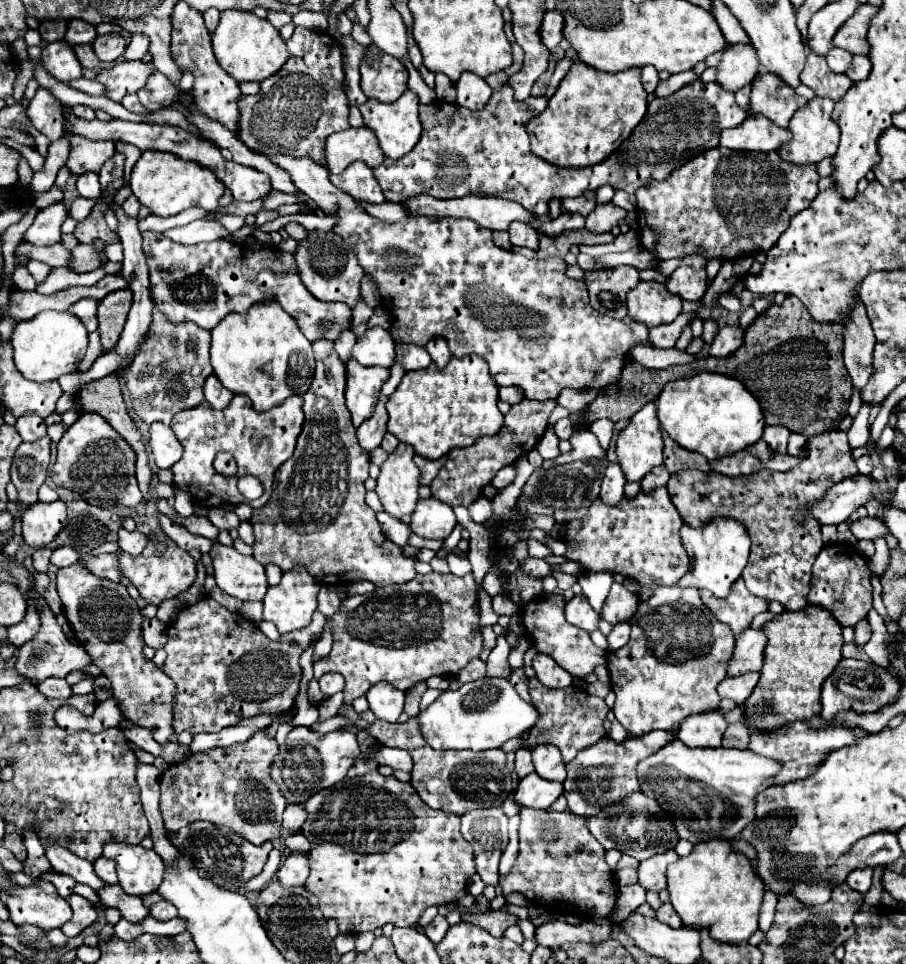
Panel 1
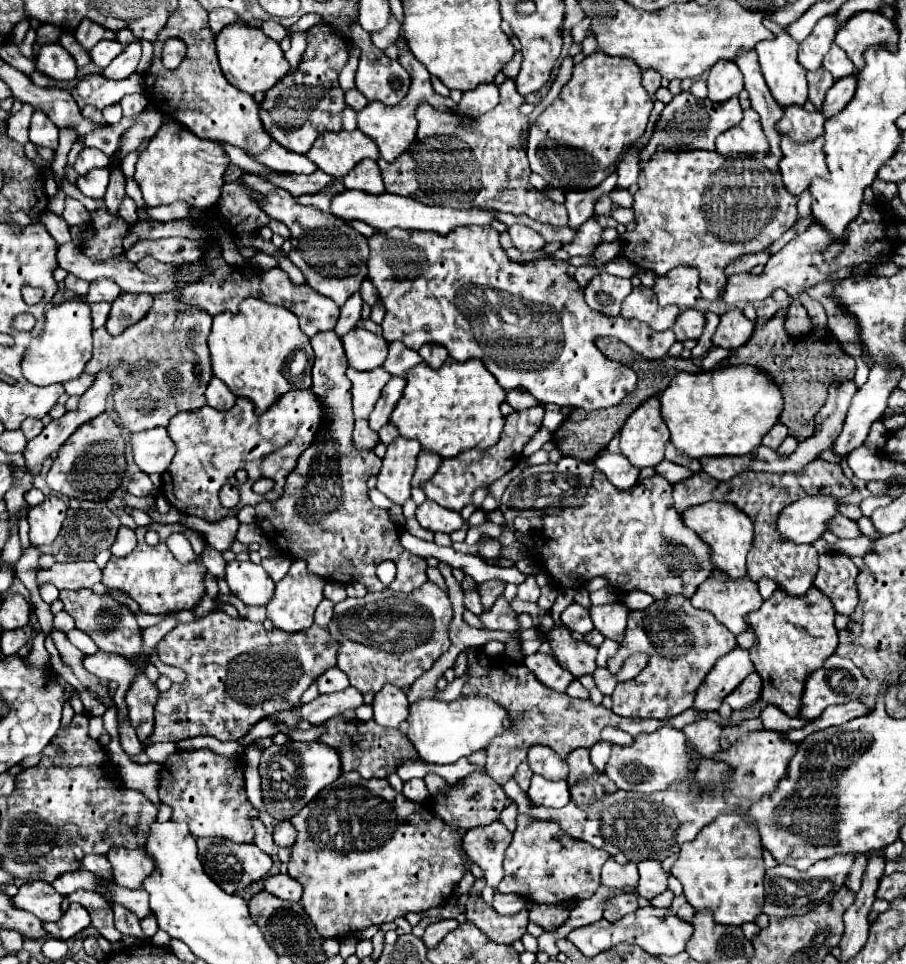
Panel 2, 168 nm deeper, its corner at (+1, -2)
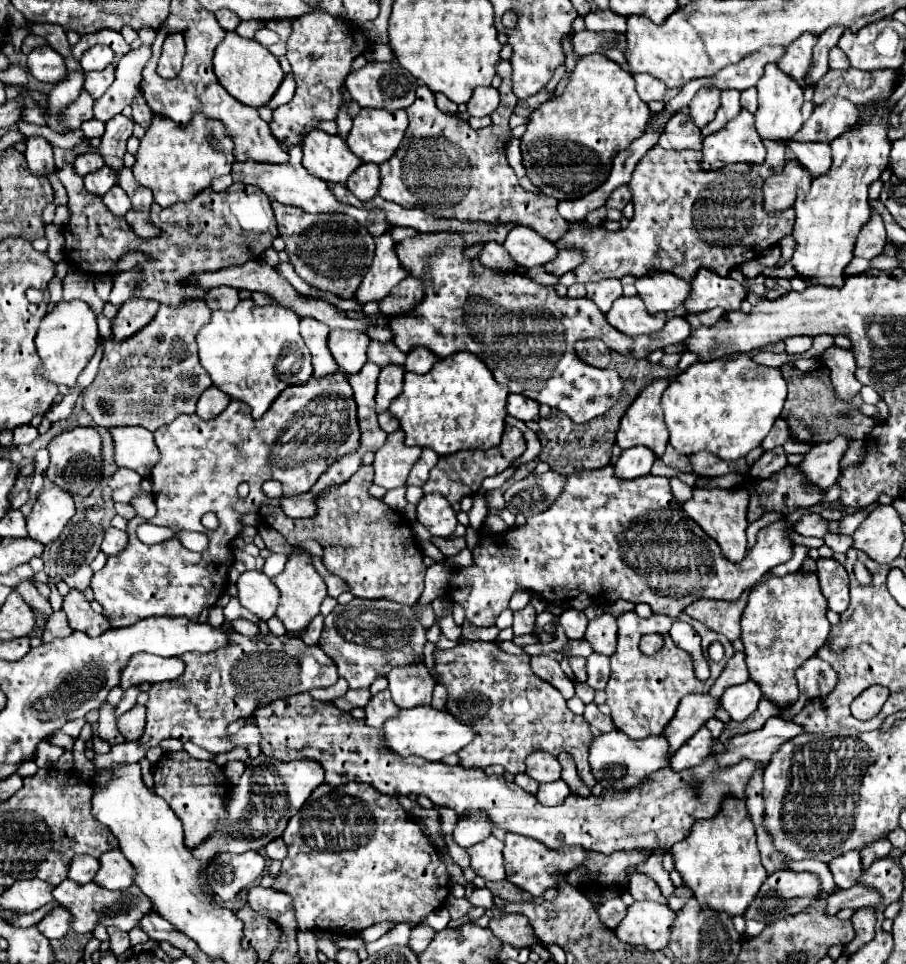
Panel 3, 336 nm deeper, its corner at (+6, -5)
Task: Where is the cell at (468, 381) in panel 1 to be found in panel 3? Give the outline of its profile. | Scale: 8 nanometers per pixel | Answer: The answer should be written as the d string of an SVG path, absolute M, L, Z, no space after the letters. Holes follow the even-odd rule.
M458 353L452 357L438 359L430 373L406 373L404 375L404 391L390 403L390 413L400 421L400 427L406 433L408 445L430 447L438 455L450 455L464 449L492 449L500 443L504 425L506 425L506 397L508 391L502 387L492 371L482 363L476 355Z

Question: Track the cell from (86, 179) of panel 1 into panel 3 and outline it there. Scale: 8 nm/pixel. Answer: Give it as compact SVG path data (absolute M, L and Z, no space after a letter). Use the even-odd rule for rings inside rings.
M102 167L90 175L84 177L84 185L90 193L102 197L110 187L114 187L118 183L118 175L114 175L114 171L110 171L110 167Z

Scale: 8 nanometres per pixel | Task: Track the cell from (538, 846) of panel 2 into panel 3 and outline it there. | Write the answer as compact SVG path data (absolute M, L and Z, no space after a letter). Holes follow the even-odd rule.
M506 833L504 839L504 867L508 881L512 881L516 887L528 891L532 897L542 897L548 887L556 887L556 873L558 871L572 871L574 867L582 865L586 859L586 849L582 847L562 847L558 851L538 843L536 839Z

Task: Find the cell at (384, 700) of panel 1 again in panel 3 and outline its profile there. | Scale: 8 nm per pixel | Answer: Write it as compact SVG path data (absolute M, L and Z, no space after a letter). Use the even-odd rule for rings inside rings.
M386 689L386 691L376 693L376 695L368 701L368 705L364 707L364 711L366 711L366 717L364 717L366 725L370 725L370 727L382 727L384 721L386 721L388 717L394 717L400 709L398 709L398 705L392 701L390 691Z

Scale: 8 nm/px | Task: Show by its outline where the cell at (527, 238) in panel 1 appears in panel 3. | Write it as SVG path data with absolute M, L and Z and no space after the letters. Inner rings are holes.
M514 227L508 233L504 247L518 265L528 269L544 265L558 255L558 249L530 227Z

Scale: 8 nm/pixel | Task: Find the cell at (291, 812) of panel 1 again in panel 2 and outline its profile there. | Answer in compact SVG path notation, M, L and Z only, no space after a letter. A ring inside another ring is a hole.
M283 820L277 824L275 828L275 834L273 834L273 840L277 846L289 846L293 844L297 838L297 832L295 832L295 826L289 822L289 820Z

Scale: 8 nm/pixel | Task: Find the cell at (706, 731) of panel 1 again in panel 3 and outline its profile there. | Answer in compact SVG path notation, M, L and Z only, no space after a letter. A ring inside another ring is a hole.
M700 727L672 757L670 757L670 767L674 771L684 771L700 765L708 755L714 739L706 727Z

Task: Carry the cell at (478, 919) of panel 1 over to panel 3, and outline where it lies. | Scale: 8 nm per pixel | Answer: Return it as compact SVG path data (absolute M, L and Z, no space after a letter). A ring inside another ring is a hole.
M504 915L502 919L490 919L492 933L514 947L530 947L538 943L530 921L524 915Z

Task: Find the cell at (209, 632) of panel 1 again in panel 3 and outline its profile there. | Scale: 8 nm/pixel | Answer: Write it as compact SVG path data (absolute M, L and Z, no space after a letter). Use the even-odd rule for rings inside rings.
M230 633L230 643L214 653L206 655L182 655L182 661L186 663L186 671L182 677L170 681L170 683L154 683L148 691L148 723L144 729L144 735L138 743L120 743L114 745L110 753L106 755L96 755L92 761L94 767L110 767L114 763L138 763L146 751L154 745L160 745L164 739L180 739L180 741L192 741L198 747L210 751L210 753L226 753L232 749L232 743L226 735L226 727L234 723L236 719L250 717L260 705L272 703L276 699L286 699L296 693L310 691L314 687L330 687L338 681L338 671L334 661L318 647L318 645L304 645L300 637L276 637L276 635L260 635L256 639L248 639L240 633Z

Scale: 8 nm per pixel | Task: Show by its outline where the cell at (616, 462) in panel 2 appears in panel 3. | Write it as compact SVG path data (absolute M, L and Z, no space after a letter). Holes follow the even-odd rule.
M630 447L616 461L616 477L618 479L636 479L650 473L656 455L648 447Z

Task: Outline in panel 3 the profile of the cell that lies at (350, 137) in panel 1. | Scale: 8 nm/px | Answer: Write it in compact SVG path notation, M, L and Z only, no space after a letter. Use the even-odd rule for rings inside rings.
M314 129L302 141L302 165L310 175L326 183L346 183L350 173L362 163L342 141L340 135Z

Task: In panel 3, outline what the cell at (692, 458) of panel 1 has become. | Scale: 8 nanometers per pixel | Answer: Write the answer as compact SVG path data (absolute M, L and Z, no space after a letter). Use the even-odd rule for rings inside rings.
M666 447L666 451L664 451L664 455L660 457L668 467L674 467L676 471L692 471L692 465L690 465L690 461L688 461L688 457L684 457L682 453L678 453L678 451L674 451L674 447Z

